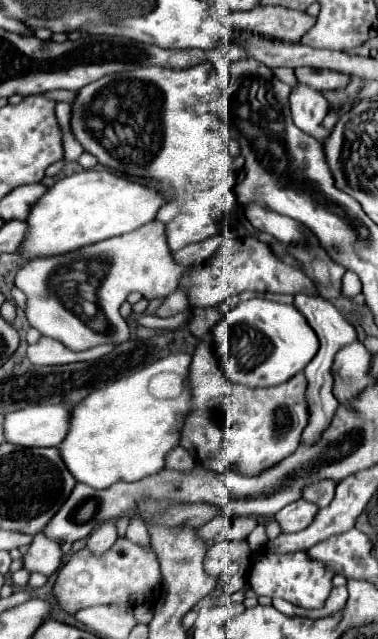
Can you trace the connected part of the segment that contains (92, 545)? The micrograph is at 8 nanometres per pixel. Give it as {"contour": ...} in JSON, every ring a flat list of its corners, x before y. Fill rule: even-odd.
{"contour":[[105,522,105,526,99,526,87,540,87,550,93,556,105,554,117,540,117,528,115,522]]}

